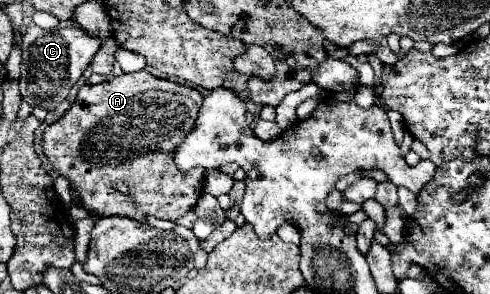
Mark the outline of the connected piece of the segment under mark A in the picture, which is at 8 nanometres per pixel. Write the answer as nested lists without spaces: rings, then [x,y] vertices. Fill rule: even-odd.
[[[139,70],[133,74],[121,74],[103,84],[83,84],[79,88],[79,96],[71,110],[55,124],[47,126],[43,134],[43,152],[47,154],[53,168],[57,168],[81,196],[85,210],[101,216],[129,216],[135,220],[145,220],[145,214],[157,218],[181,218],[187,214],[197,196],[203,192],[203,168],[193,168],[189,172],[181,172],[175,168],[171,160],[171,152],[181,140],[185,132],[193,128],[193,120],[197,118],[203,96],[185,84],[175,84],[169,80],[161,80],[151,76],[147,70]],[[125,180],[129,182],[131,194],[123,196],[111,188],[111,182]]]

